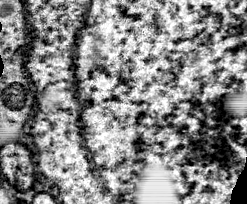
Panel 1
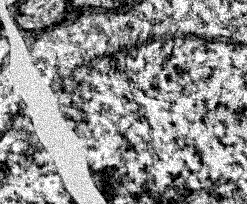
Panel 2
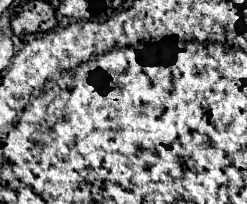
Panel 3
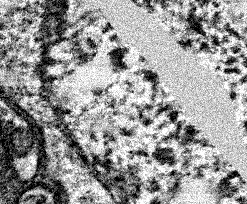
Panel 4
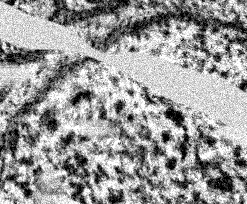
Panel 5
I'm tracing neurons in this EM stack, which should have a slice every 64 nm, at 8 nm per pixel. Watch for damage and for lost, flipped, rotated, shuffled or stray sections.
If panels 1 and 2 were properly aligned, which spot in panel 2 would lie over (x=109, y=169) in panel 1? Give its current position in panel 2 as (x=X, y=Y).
(x=68, y=94)

